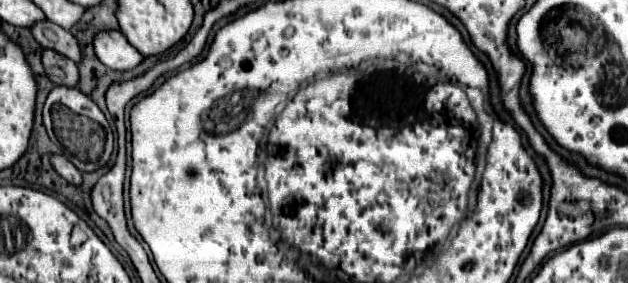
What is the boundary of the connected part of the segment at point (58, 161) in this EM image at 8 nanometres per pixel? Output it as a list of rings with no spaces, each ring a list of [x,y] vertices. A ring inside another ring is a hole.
[[[52,153],[52,155],[50,155],[50,163],[52,163],[52,167],[54,167],[66,181],[70,181],[70,183],[74,183],[74,185],[78,185],[78,183],[82,181],[80,171],[78,171],[68,159],[64,159],[62,155]]]

